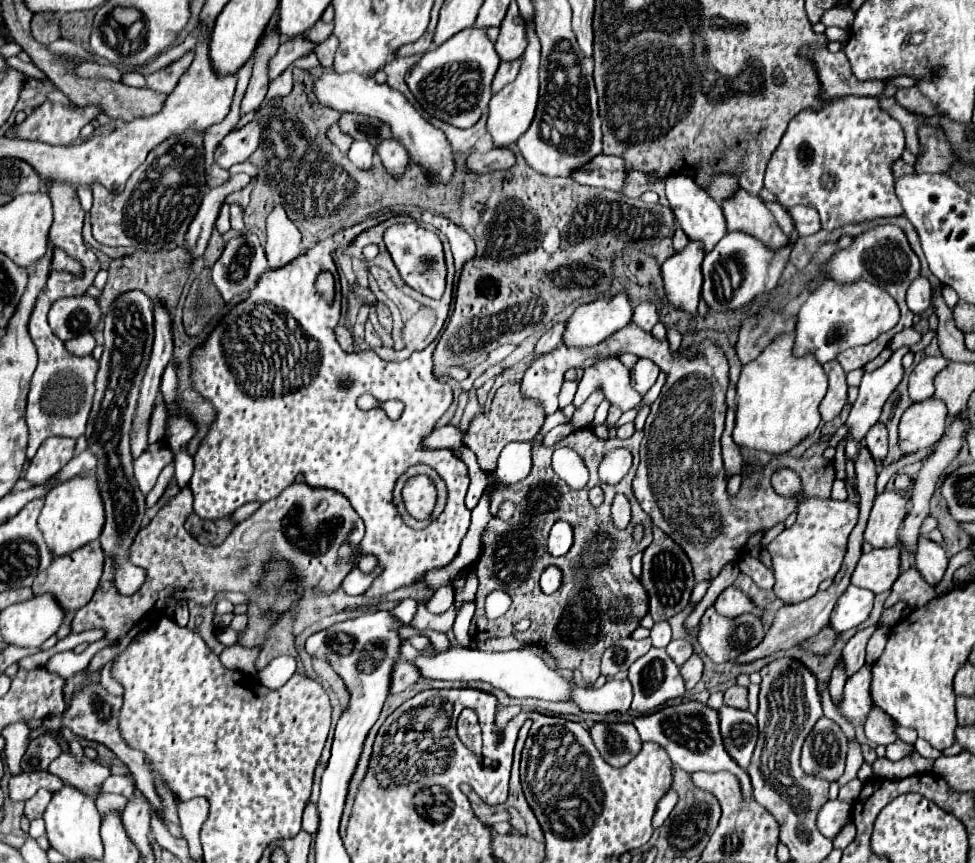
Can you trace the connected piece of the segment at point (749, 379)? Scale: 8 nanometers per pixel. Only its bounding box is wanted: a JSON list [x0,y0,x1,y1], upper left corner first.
[733,334,827,454]

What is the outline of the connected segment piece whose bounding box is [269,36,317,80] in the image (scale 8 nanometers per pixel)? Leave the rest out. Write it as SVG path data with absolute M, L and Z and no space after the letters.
M297 36L297 38L291 38L285 44L281 44L277 54L275 54L275 58L271 60L271 66L269 66L269 80L277 78L295 60L311 54L315 50L315 46L317 44L311 42L307 36Z

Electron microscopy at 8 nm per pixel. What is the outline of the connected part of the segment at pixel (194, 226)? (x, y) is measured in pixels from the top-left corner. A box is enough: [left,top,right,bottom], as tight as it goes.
[183,174,251,260]

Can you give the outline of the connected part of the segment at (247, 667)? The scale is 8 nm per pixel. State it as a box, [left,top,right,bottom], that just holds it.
[221,644,260,674]

